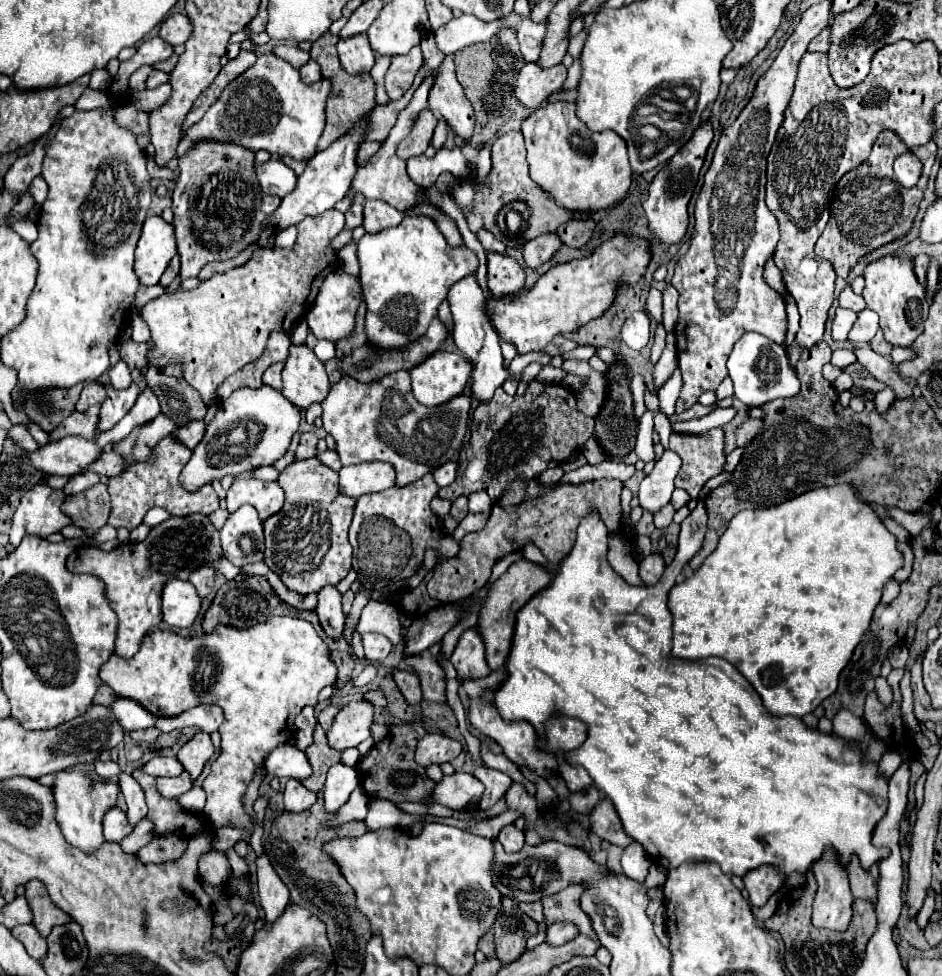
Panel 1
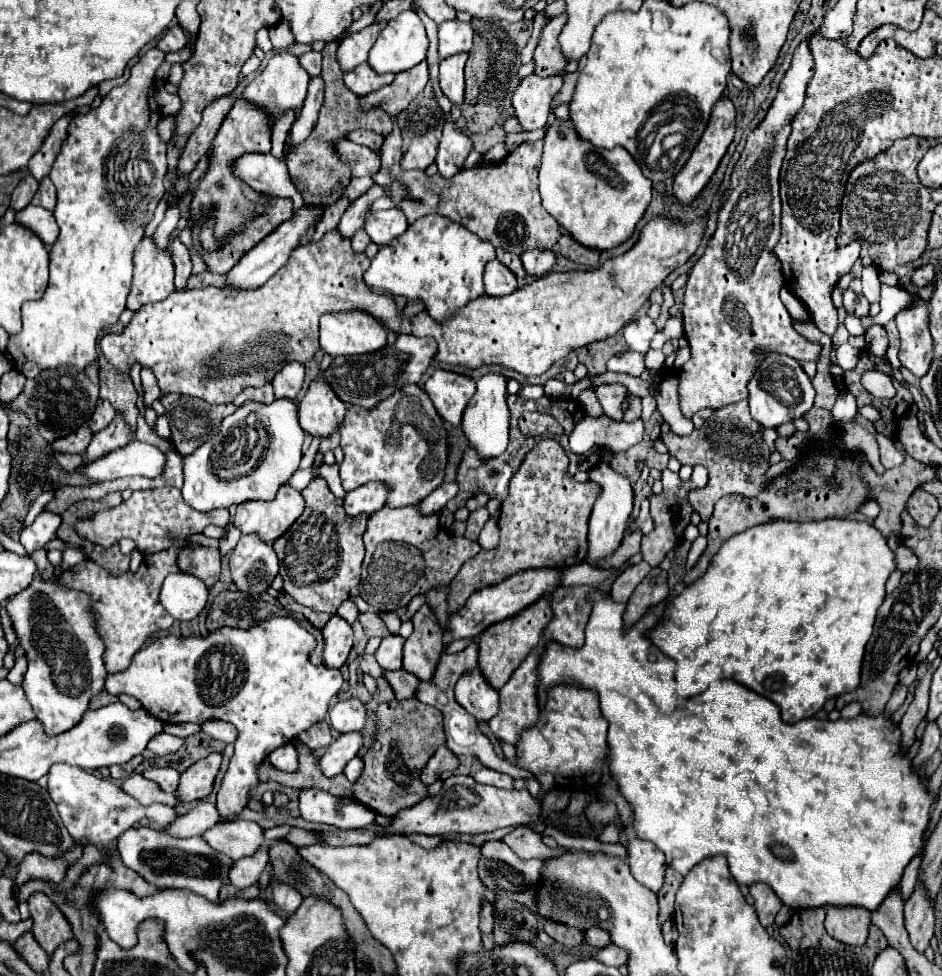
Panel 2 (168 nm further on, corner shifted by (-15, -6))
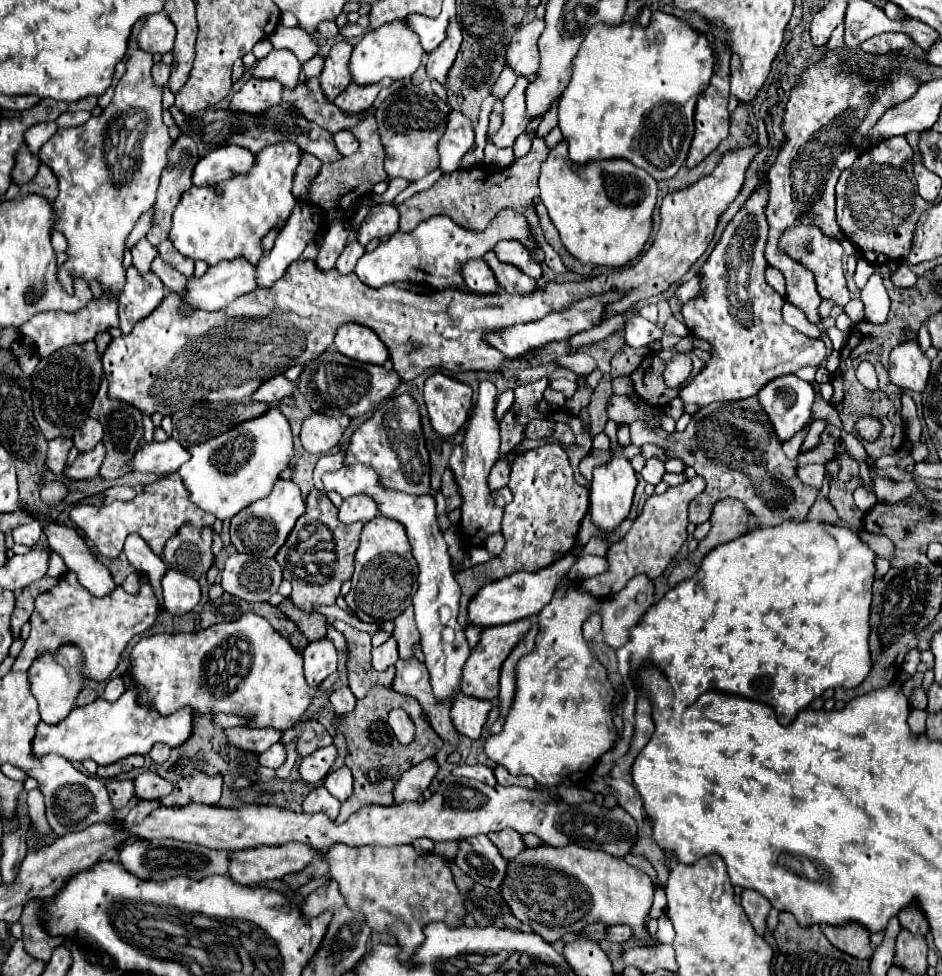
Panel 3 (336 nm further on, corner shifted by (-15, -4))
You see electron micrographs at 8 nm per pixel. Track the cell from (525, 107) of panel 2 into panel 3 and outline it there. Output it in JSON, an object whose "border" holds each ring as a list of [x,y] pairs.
{"border":[[[519,77],[513,89],[503,99],[503,125],[495,135],[491,135],[487,141],[491,141],[497,147],[511,147],[515,139],[525,131],[525,127],[531,123],[525,119],[525,89],[527,79]]]}

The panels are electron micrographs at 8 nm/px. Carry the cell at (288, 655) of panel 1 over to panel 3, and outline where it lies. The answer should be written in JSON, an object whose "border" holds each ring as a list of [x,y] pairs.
{"border":[[[245,613],[243,617],[231,621],[231,623],[217,623],[217,625],[211,625],[209,629],[205,631],[197,631],[197,633],[175,633],[175,635],[167,635],[167,633],[161,633],[161,635],[151,635],[151,637],[143,637],[131,651],[131,665],[133,665],[133,681],[135,685],[141,685],[143,691],[139,695],[139,701],[141,703],[149,703],[153,705],[161,715],[171,715],[183,707],[191,707],[195,713],[235,713],[235,715],[251,715],[253,721],[249,723],[249,727],[273,727],[273,729],[279,729],[279,731],[285,731],[285,729],[291,729],[299,719],[301,715],[305,713],[305,709],[309,707],[309,701],[311,697],[317,693],[319,687],[309,687],[305,677],[303,677],[303,657],[291,647],[289,639],[281,637],[271,625],[267,619],[259,617],[259,615],[253,615],[253,613]]]}

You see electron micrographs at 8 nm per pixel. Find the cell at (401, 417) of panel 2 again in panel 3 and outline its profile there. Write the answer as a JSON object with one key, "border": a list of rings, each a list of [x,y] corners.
{"border":[[[403,393],[383,401],[377,411],[353,433],[345,457],[345,465],[351,463],[363,463],[379,471],[381,483],[389,489],[411,495],[429,493],[429,455],[421,431],[419,405],[411,395]]]}

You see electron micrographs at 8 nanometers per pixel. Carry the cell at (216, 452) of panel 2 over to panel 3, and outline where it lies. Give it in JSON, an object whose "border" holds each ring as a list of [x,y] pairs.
{"border":[[[271,409],[257,419],[245,421],[239,427],[205,441],[203,445],[193,445],[189,451],[191,459],[183,463],[177,473],[191,491],[191,501],[219,521],[225,521],[249,503],[271,493],[279,473],[287,469],[287,463],[293,457],[293,435],[283,413]]]}

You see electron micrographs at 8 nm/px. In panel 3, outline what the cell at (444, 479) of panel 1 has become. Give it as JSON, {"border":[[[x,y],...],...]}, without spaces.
{"border":[[[343,465],[339,471],[325,473],[323,485],[327,491],[337,491],[343,499],[353,495],[367,495],[371,497],[379,513],[383,517],[399,521],[405,531],[407,539],[411,543],[411,555],[417,561],[419,575],[417,583],[419,589],[413,597],[413,609],[415,609],[415,623],[421,633],[421,649],[425,655],[425,665],[429,671],[429,681],[433,687],[433,695],[437,701],[455,699],[461,693],[461,669],[471,655],[471,647],[467,645],[463,627],[457,623],[457,611],[459,611],[459,585],[455,581],[455,575],[451,571],[451,557],[447,553],[447,545],[443,539],[443,533],[439,531],[437,519],[435,519],[435,499],[433,495],[407,495],[399,493],[395,489],[387,489],[379,483],[379,475],[375,469],[369,469],[367,465]]]}

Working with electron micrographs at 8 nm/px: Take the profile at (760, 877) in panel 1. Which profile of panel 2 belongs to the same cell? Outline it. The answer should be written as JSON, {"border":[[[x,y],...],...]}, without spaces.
{"border":[[[755,883],[755,885],[749,887],[749,891],[755,897],[755,909],[757,909],[757,915],[759,915],[761,925],[763,927],[769,927],[775,921],[775,915],[779,913],[783,901],[765,883]]]}

